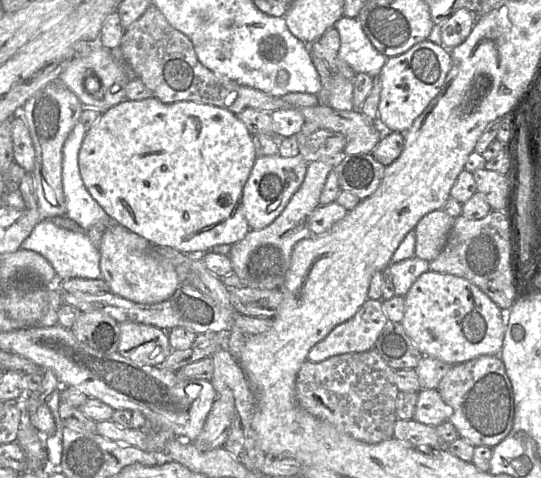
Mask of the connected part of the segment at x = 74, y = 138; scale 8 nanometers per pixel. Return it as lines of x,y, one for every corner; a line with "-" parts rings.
78,121
65,140
62,150
62,185
66,203
66,216
83,230
110,217
86,189
79,170
79,151
87,130

